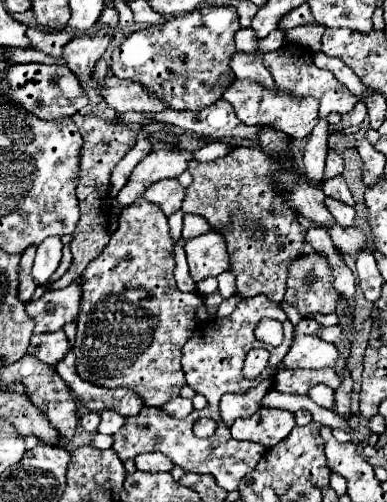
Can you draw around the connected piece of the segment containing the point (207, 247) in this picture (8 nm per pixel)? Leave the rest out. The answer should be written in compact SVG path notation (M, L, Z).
M209 231L185 241L185 253L189 263L189 273L193 281L203 281L207 277L217 277L231 267L227 243L221 233Z

